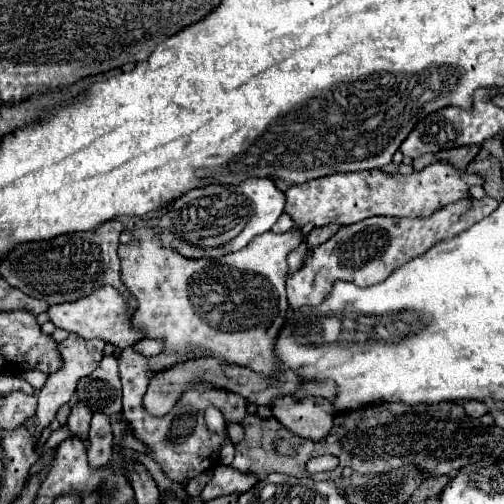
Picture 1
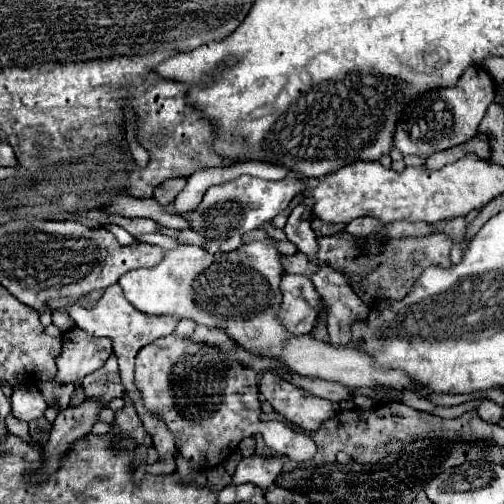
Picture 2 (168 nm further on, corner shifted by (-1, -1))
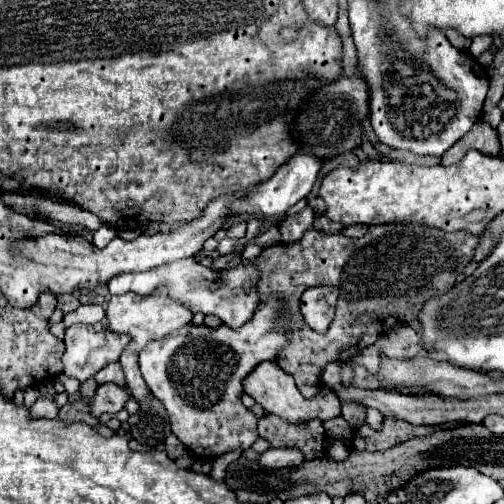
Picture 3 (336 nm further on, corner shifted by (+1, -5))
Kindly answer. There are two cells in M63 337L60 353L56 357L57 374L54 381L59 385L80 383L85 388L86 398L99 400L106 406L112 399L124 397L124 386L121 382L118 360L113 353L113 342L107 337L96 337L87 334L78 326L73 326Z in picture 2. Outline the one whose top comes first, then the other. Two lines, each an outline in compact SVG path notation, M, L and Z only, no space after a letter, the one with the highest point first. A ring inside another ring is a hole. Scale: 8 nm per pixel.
M73 326L63 337L60 353L56 357L57 374L54 381L59 385L81 383L84 377L104 366L113 354L113 342L107 337L87 334Z
M115 354L110 355L104 366L88 374L88 377L84 377L80 384L85 388L87 399L99 400L103 406L106 406L112 399L123 398L125 388L121 382Z

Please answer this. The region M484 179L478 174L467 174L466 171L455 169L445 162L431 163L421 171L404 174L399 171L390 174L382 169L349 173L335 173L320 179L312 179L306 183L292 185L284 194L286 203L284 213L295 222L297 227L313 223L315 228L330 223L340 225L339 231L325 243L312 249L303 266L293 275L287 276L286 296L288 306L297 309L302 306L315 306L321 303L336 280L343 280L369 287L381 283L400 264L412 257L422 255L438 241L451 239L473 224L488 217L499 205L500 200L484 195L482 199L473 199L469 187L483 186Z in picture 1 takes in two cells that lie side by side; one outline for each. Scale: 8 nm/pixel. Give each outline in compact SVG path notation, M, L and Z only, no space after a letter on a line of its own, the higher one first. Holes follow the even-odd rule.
M445 162L431 163L409 175L403 171L390 174L382 169L335 173L289 187L284 192L284 213L288 213L299 228L308 223L313 223L315 228L334 222L345 226L374 216L428 217L440 207L470 197L469 187L483 186L483 183L481 175L467 174Z
M484 195L482 199L467 197L435 210L428 217L374 216L359 223L340 226L339 231L325 243L312 249L303 266L293 275L287 276L286 296L288 306L297 309L321 303L336 280L343 280L369 287L381 283L400 264L412 257L422 255L438 241L451 239L473 224L488 217L500 200Z

